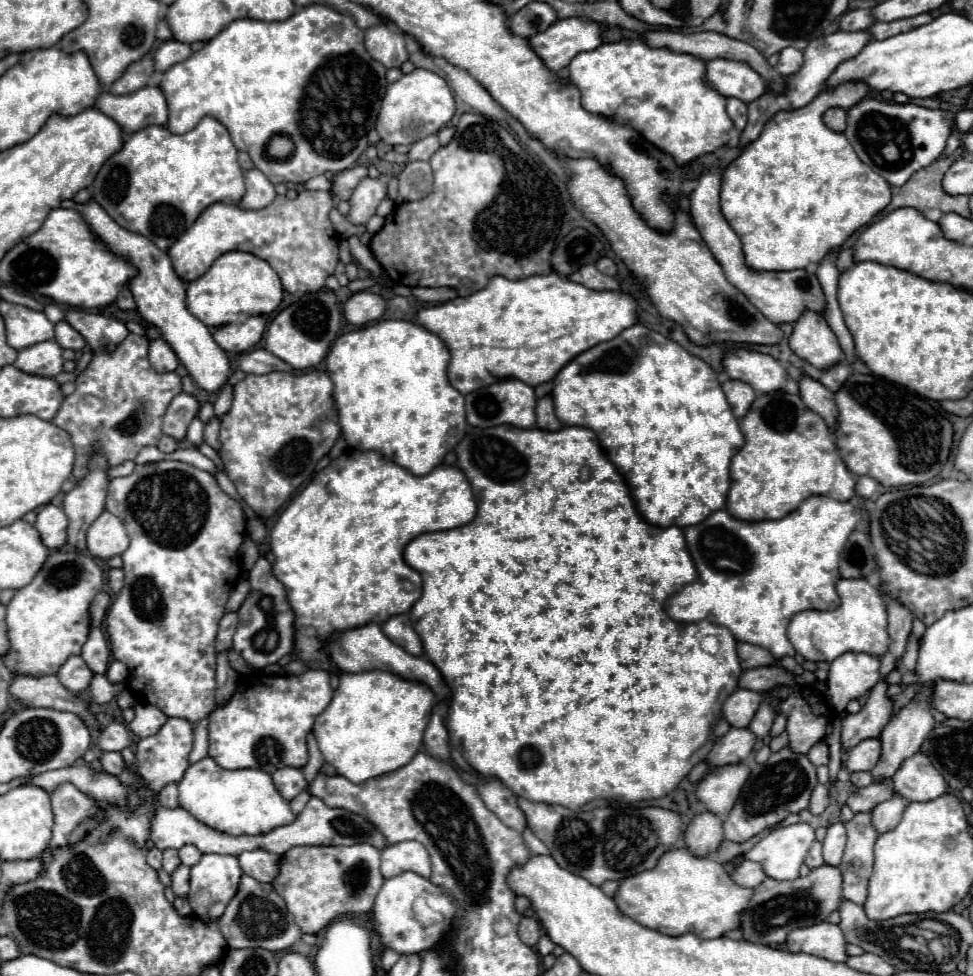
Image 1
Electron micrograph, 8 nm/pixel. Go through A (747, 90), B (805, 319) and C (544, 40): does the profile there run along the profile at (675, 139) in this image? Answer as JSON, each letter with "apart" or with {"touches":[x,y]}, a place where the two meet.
{"A":{"touches":[709,84]},"B":"apart","C":{"touches":[582,52]}}

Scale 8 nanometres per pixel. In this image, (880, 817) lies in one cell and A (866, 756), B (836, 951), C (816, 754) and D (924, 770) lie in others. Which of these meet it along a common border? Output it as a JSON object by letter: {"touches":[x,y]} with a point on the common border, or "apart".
{"A":"apart","B":"apart","C":"apart","D":{"touches":[900,795]}}

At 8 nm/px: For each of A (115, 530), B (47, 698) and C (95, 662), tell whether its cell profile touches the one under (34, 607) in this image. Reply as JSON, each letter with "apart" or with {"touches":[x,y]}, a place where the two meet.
{"A":{"touches":[92,556]},"B":{"touches":[34,676]},"C":{"touches":[84,642]}}

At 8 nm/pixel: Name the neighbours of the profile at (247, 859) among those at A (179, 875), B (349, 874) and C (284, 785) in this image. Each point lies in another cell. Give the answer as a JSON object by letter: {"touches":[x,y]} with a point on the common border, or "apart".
{"A":"apart","B":{"touches":[278,869]},"C":"apart"}

